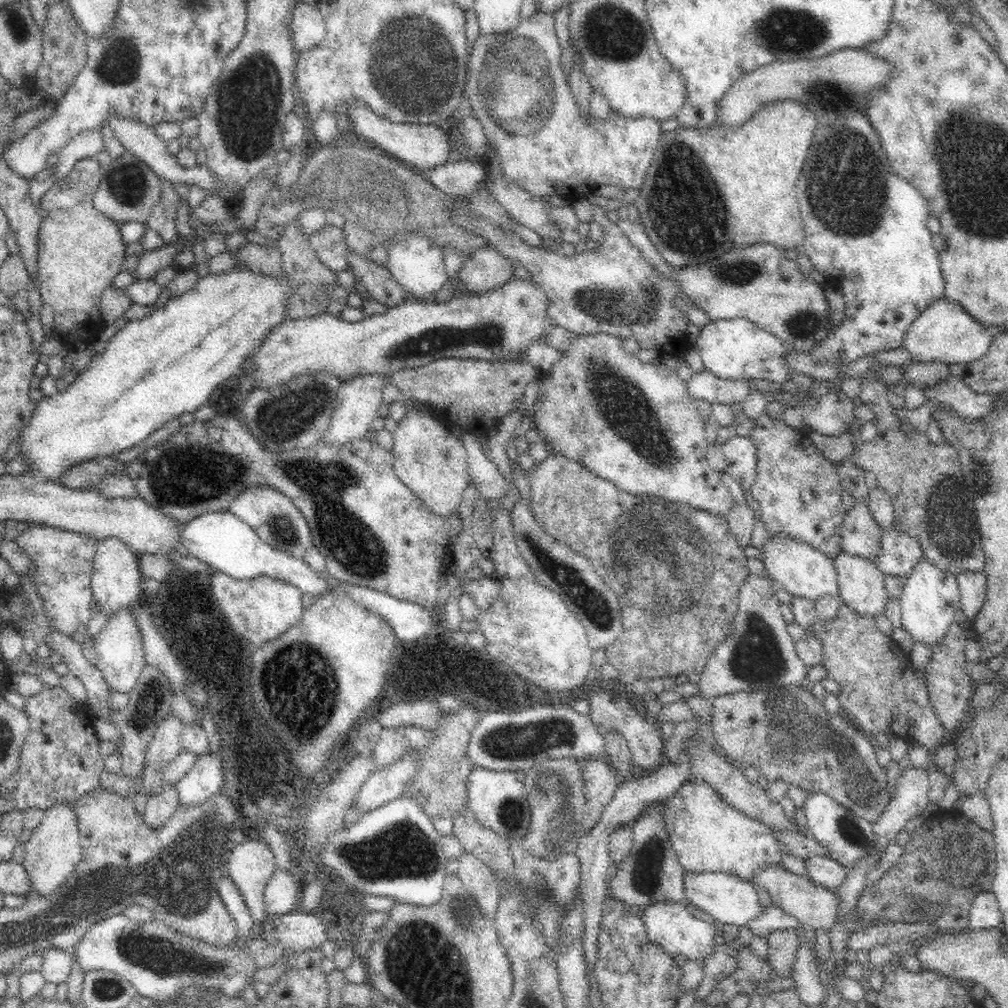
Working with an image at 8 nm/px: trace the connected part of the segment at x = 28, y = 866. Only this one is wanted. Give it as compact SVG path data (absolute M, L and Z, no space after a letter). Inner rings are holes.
M58 802L44 811L44 818L25 845L23 868L33 883L33 892L46 895L62 886L82 860L82 840L75 804Z

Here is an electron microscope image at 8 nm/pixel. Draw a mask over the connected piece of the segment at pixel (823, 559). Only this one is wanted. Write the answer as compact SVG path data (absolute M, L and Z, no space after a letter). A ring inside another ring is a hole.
M772 536L763 551L762 563L766 565L769 578L786 589L788 594L814 603L818 602L819 598L839 598L837 572L830 557L810 548L808 544L789 540L785 536Z

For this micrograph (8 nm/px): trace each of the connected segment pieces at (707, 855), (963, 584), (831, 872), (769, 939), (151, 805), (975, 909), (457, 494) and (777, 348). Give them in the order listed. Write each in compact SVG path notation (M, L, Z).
M686 780L670 801L662 802L668 837L686 875L725 873L753 885L764 869L783 867L781 847L772 828L730 807L700 780Z
M964 572L958 574L957 581L960 594L959 610L974 621L986 601L986 575L983 572Z
M826 856L811 857L806 863L809 880L826 890L838 892L838 888L841 888L848 879L847 870Z
M778 929L762 938L768 949L765 961L777 976L788 976L798 946L797 929Z
M164 781L159 789L147 799L144 817L151 828L160 828L178 809L178 789L176 784Z
M992 891L978 894L969 907L967 919L968 929L972 931L1001 928L1003 916L995 894Z
M411 409L405 418L399 423L397 429L392 433L392 435L395 444L395 447L393 448L393 470L395 471L397 478L410 488L410 490L414 492L414 494L422 500L422 502L430 508L431 511L442 516L448 516L456 507L459 506L463 490L469 487L468 479L470 478L468 477L468 467L466 467L466 449L459 433L445 422L441 421L441 419L432 412Z
M746 320L714 321L700 332L698 341L693 346L700 358L704 371L724 381L764 379L774 383L788 383L790 373L784 365L784 356L790 349L774 335L756 329Z

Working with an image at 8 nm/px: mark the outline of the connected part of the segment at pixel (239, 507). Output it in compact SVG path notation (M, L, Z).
M264 486L249 488L230 503L228 511L235 514L242 522L250 525L262 542L298 560L304 561L304 556L314 545L312 533L304 515L298 510L293 500L273 488Z

